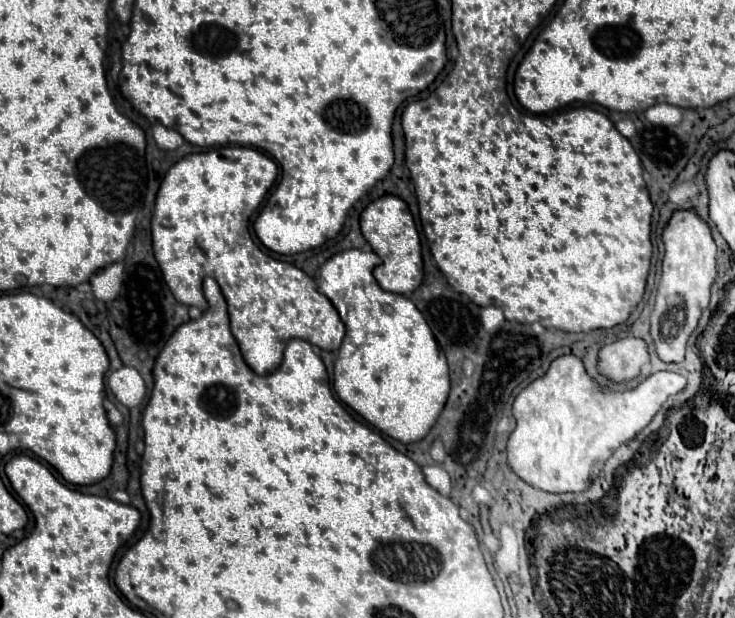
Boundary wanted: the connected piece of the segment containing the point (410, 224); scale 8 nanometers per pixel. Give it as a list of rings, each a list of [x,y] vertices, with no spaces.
[[[395,195],[379,197],[377,201],[369,203],[363,209],[359,225],[361,225],[363,237],[381,259],[381,264],[373,271],[379,287],[391,293],[401,293],[401,295],[413,293],[423,279],[423,261],[421,261],[421,243],[417,243],[419,239],[417,239],[415,221],[407,203]]]

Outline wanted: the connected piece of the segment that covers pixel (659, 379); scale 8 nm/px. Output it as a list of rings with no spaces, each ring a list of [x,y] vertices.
[[[561,355],[551,363],[543,377],[529,383],[513,401],[513,417],[517,421],[517,427],[507,441],[509,465],[519,477],[523,477],[527,483],[543,491],[551,493],[583,491],[601,473],[611,453],[619,445],[631,441],[637,433],[641,433],[651,423],[661,405],[667,401],[667,397],[679,393],[683,387],[685,387],[683,375],[673,371],[657,371],[643,379],[633,389],[611,391],[587,375],[585,365],[577,355]]]

